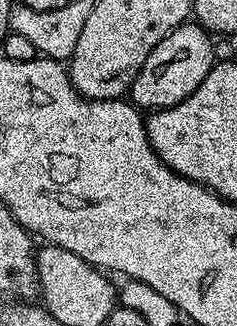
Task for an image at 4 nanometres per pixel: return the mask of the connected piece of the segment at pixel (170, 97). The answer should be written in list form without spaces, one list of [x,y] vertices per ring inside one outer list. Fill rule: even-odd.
[[[188,21],[182,23],[177,29],[173,29],[159,42],[145,57],[145,65],[137,73],[137,77],[131,82],[129,99],[132,99],[144,112],[160,111],[166,107],[177,105],[209,77],[212,67],[217,62],[215,47],[211,44],[212,36],[198,22]]]

